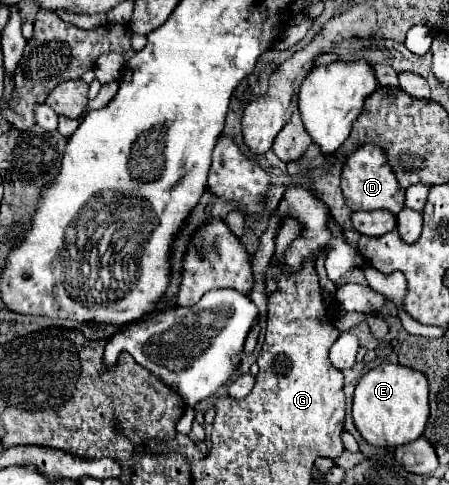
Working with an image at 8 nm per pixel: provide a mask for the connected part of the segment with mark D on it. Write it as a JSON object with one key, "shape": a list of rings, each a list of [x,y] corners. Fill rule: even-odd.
{"shape":[[[362,146],[350,154],[350,158],[346,158],[342,168],[342,194],[354,212],[384,208],[398,214],[404,208],[404,190],[398,186],[386,156],[382,150],[378,150],[378,146]]]}

